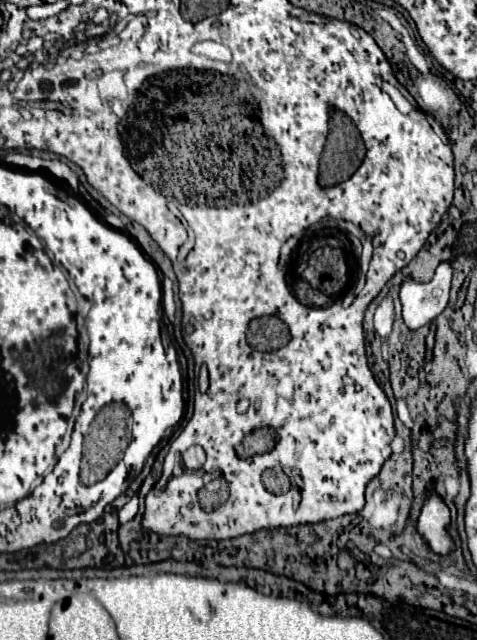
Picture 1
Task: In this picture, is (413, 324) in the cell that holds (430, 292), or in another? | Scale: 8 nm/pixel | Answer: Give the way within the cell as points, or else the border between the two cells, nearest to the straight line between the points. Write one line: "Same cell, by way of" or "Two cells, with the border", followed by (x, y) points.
Same cell, by way of (425, 308)

